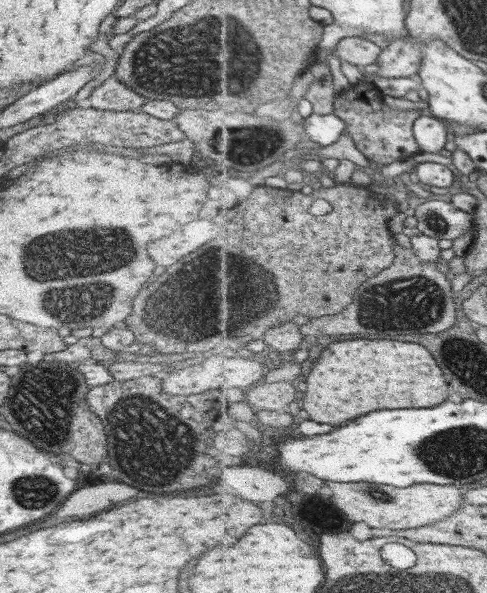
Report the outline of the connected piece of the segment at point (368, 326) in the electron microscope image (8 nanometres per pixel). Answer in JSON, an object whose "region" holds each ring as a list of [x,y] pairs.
{"region":[[[395,241],[396,257],[392,264],[379,275],[368,279],[356,292],[353,303],[347,310],[336,315],[325,315],[309,320],[302,327],[304,335],[318,336],[363,335],[365,339],[384,340],[393,338],[395,329],[409,335],[416,333],[441,333],[451,329],[457,331],[455,293],[453,285],[435,262],[423,261],[409,248],[402,247]]]}

